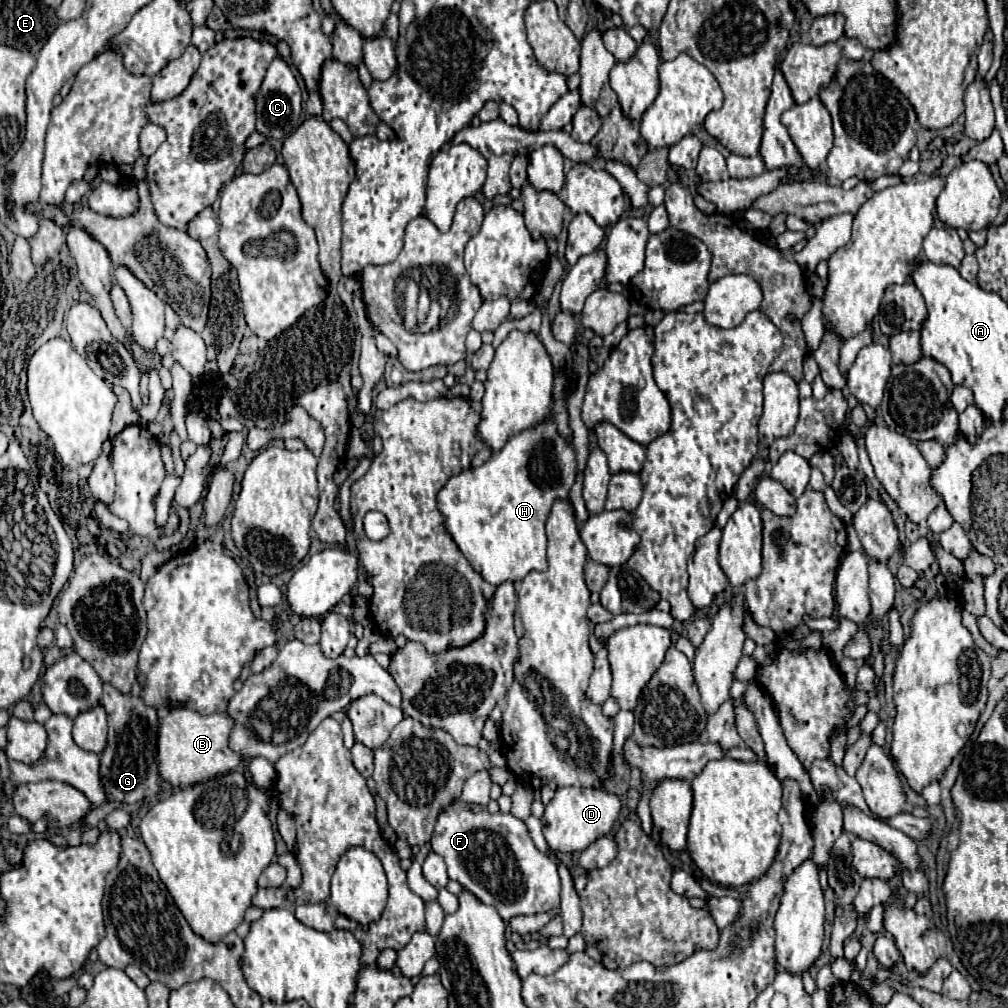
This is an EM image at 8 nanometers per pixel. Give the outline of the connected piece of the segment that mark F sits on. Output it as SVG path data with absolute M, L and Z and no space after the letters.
M455 798L439 812L431 846L445 858L449 878L459 882L483 904L495 906L505 922L513 916L529 916L559 908L561 880L557 864L535 848L525 822L511 812L475 812L467 802Z

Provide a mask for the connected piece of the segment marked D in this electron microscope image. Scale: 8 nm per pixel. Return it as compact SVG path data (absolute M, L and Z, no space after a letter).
M559 788L553 796L553 800L545 806L545 814L541 818L543 822L543 836L555 852L581 852L597 838L609 834L619 818L621 812L621 800L603 790L603 788Z

